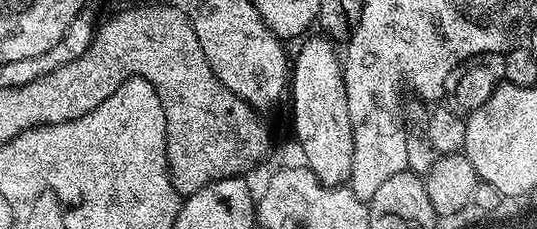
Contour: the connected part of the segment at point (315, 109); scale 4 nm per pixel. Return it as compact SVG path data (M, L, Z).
M310 34L300 44L297 59L295 55L291 63L293 131L305 154L304 162L314 171L315 177L327 186L339 187L349 182L353 156L351 113L347 113L347 89L341 76L343 59L338 48L337 51L333 48L336 47L334 40L316 34Z

